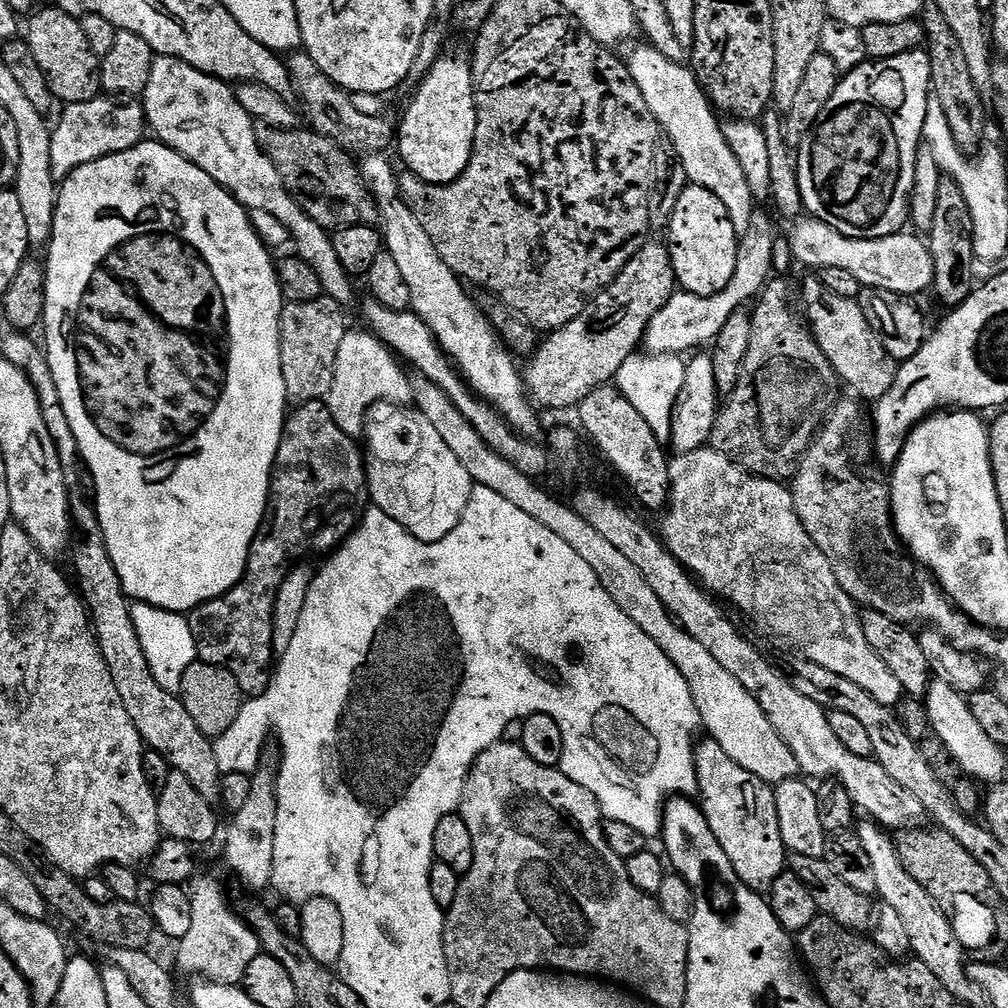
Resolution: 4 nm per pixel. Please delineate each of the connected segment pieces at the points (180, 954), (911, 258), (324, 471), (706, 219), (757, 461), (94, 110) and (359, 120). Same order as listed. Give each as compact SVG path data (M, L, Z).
M204 880L191 893L190 931L178 941L176 960L184 972L193 972L213 984L235 984L243 981L254 958L261 955L262 945L256 932L239 911L228 905L228 896L216 880Z
M801 218L795 221L791 228L792 254L797 265L805 264L806 267L813 268L813 270L835 266L846 270L849 274L854 274L854 278L858 278L858 282L863 287L877 288L879 292L893 292L909 298L919 297L919 292L927 293L931 289L936 264L928 252L927 243L919 235L908 236L907 231L902 231L895 232L893 236L886 238L870 238L869 240L846 238L846 234L838 234L838 230L834 230L834 226L826 226L826 222L815 218Z
M311 400L293 407L284 421L284 433L278 446L276 461L272 467L272 484L268 488L268 508L264 511L264 521L256 532L254 542L250 546L248 561L240 581L226 594L213 600L207 600L188 616L188 625L196 639L196 655L205 664L222 666L222 670L230 670L234 678L238 678L238 686L245 697L263 697L268 689L269 672L274 664L272 635L274 634L274 602L278 598L278 590L288 577L300 556L308 548L308 543L324 528L324 515L336 508L336 532L340 538L347 537L348 519L364 515L370 504L368 495L368 469L366 456L353 437L348 436L334 422L334 414L330 414L324 400Z
M693 183L682 190L666 236L676 282L683 291L689 296L713 296L727 288L734 277L740 246L734 222L730 222L730 214L726 214L726 206L722 206L710 190Z
M788 278L769 279L755 301L754 311L752 312L750 350L746 354L746 362L742 366L742 374L738 378L738 386L726 398L720 412L716 415L716 425L712 431L712 439L710 441L711 447L715 448L717 452L721 452L726 458L730 458L735 464L740 465L745 472L751 472L754 476L761 476L763 480L778 480L781 482L791 481L792 477L795 476L800 461L804 459L805 454L808 453L809 446L811 446L812 441L816 438L816 433L820 431L828 413L838 403L836 391L841 391L842 388L835 370L832 369L830 362L826 358L826 354L822 354L818 342L812 337L812 329L808 327L807 323L799 315L796 317L792 313L792 284L790 280Z
M101 94L90 102L69 104L63 111L60 121L52 128L52 141L50 142L50 170L58 182L63 182L74 170L78 170L78 166L86 166L86 162L98 162L98 158L106 158L110 154L137 148L139 144L144 143L146 133L149 131L144 105L136 98L117 98Z
M297 50L287 57L288 77L292 79L292 87L295 95L300 96L299 107L302 109L302 116L309 120L311 131L328 136L341 148L349 153L357 154L380 154L384 148L393 147L394 124L387 120L387 115L371 117L357 111L353 107L349 93L334 83L322 70L318 70L318 62L310 58L307 52Z

